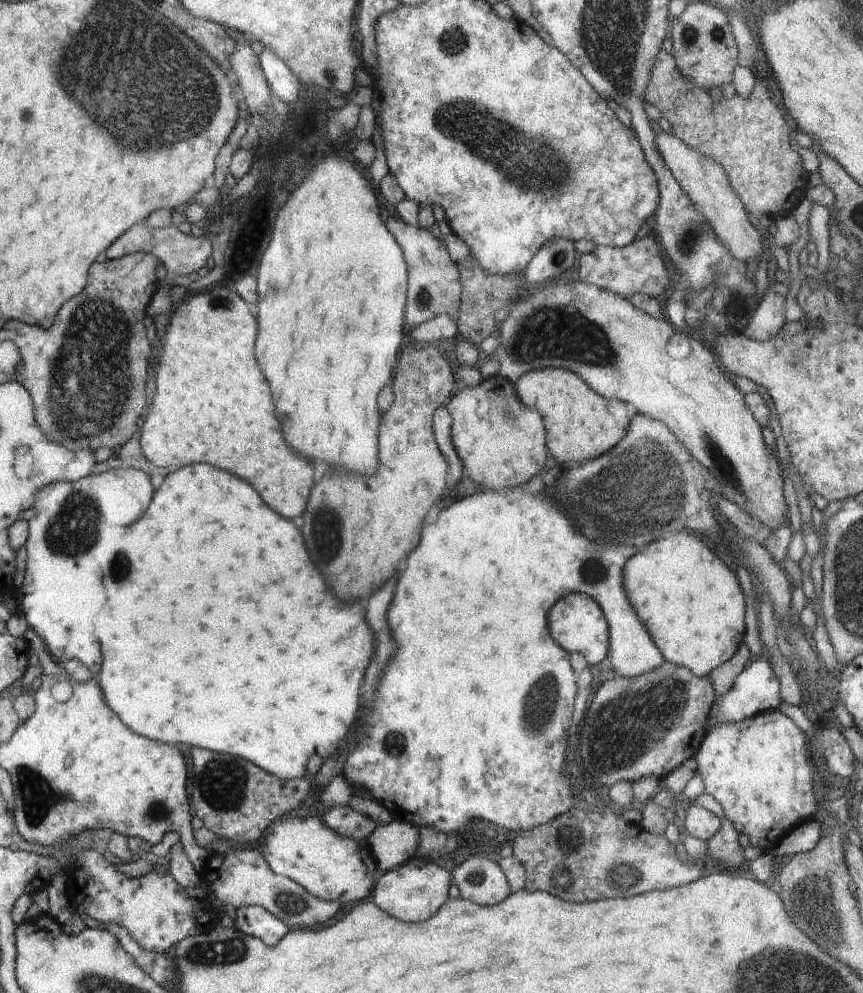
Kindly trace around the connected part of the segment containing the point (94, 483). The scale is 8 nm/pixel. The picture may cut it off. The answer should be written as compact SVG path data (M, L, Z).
M122 466L98 475L88 475L73 483L60 481L40 489L35 496L33 508L36 517L28 521L29 537L26 568L19 590L18 604L30 629L38 633L38 641L46 642L50 655L56 663L80 661L87 666L93 676L101 672L102 654L100 644L94 636L94 616L106 604L106 594L102 588L102 572L98 560L102 554L94 554L94 548L108 534L112 526L130 526L135 523L150 506L154 488L149 476L140 469Z

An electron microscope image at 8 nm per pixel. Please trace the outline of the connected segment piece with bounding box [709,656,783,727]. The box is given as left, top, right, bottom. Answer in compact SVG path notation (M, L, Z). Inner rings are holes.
M762 656L754 657L735 678L732 688L724 694L718 703L714 702L709 714L709 726L715 727L717 724L740 722L767 710L776 710L782 701L779 680L771 667L770 659Z

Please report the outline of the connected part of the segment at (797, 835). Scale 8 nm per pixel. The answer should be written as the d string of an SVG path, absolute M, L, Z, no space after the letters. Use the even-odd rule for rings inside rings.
M818 817L804 821L794 827L782 840L774 846L773 854L783 856L785 859L798 853L811 851L820 839L821 822Z

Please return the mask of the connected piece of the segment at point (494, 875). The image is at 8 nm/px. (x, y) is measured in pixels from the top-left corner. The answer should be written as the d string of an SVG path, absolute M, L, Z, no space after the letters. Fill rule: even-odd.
M476 856L460 864L454 870L451 880L458 886L460 898L466 898L480 906L500 904L511 892L500 865L482 856Z

